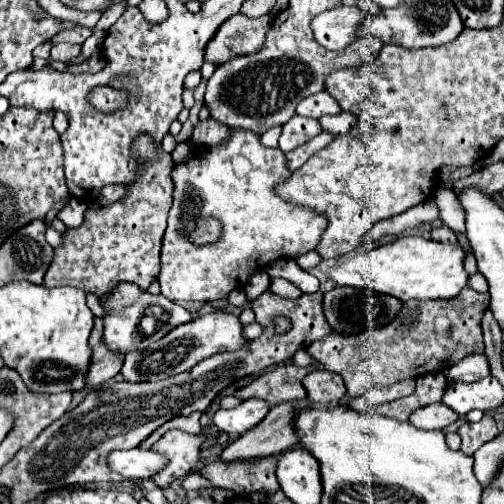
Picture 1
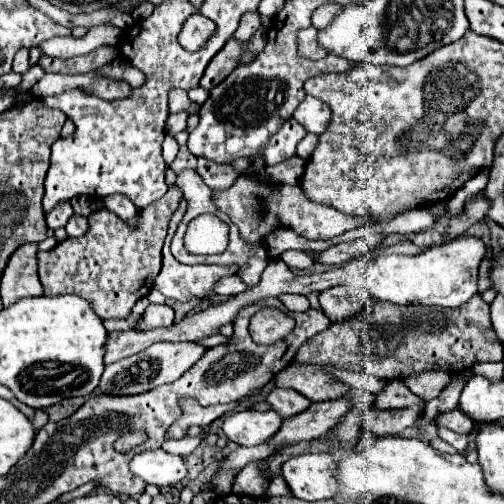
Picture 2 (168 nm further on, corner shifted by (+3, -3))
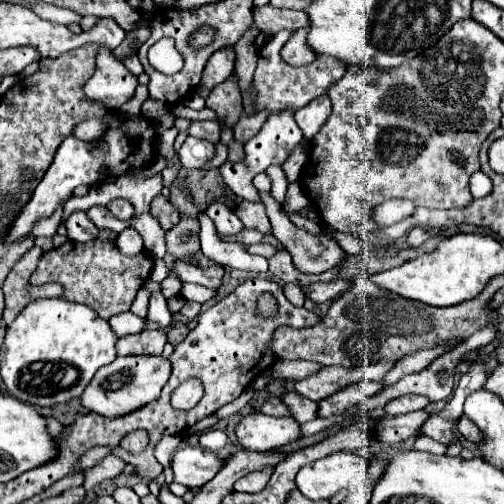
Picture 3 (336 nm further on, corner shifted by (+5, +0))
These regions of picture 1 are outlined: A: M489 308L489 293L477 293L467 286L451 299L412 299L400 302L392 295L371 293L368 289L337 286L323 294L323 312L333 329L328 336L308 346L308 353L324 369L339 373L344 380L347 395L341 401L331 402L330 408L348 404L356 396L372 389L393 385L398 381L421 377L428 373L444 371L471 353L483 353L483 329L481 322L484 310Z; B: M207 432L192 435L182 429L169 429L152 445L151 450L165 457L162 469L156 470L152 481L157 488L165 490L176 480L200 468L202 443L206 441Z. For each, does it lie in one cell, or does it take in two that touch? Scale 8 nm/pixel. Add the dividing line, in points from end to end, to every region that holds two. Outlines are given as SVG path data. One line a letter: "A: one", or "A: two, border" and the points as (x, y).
A: two, border (403, 302), (394, 319), (382, 327), (364, 330), (355, 334), (341, 334), (332, 330)
B: one

